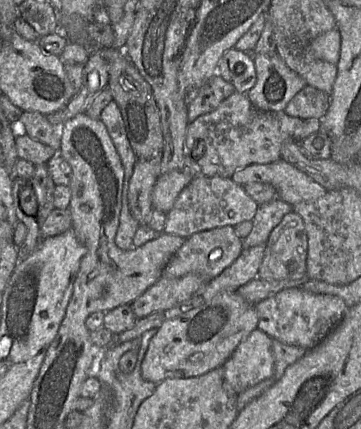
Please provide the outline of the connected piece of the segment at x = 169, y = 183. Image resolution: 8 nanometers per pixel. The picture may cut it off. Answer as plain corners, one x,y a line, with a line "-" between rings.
177,169
160,175
153,187
153,209
167,213
172,209
181,191
192,181
193,177

